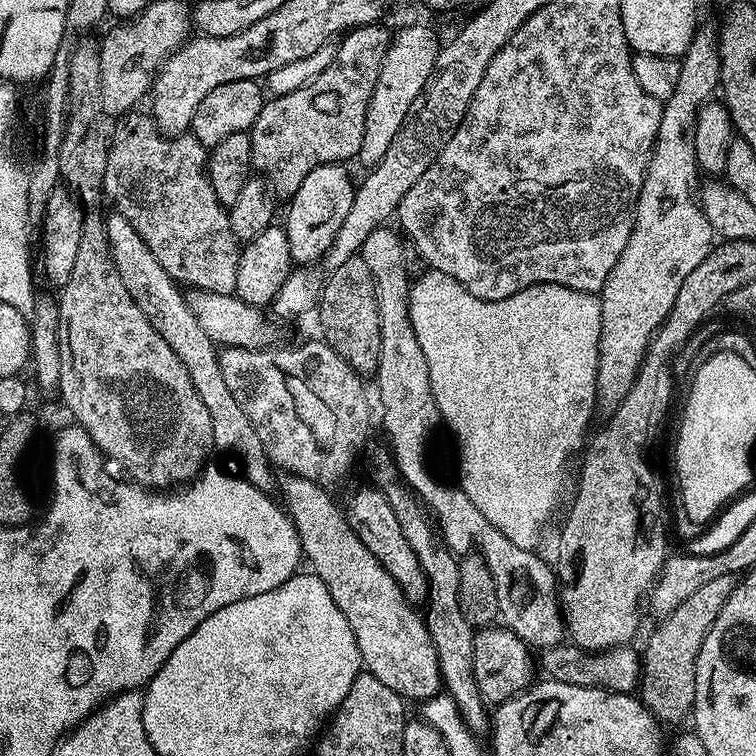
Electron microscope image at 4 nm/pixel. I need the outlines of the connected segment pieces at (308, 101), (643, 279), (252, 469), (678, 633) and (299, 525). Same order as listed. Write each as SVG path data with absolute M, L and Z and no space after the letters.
M377 22L352 29L336 44L334 62L318 78L285 96L265 99L250 130L252 167L267 179L277 197L292 197L306 174L318 166L357 159L366 129L367 106L393 38L382 25Z
M701 23L697 27L694 38L690 42L690 46L685 50L683 56L679 57L680 69L678 70L678 83L674 90L674 94L670 94L668 100L663 101L664 109L662 110L662 122L658 122L658 134L656 141L652 147L652 153L648 159L646 166L646 174L642 182L642 190L638 194L638 202L636 203L636 216L632 219L632 229L630 230L630 242L626 242L626 250L622 250L622 254L618 258L618 262L614 262L614 270L610 270L610 274L606 278L604 288L598 294L600 297L600 305L602 306L602 334L598 342L598 378L596 379L596 407L601 413L611 414L618 410L618 406L622 406L622 402L626 398L626 394L630 394L630 386L634 386L634 378L640 369L642 358L648 349L648 343L652 341L652 336L662 326L662 322L670 314L670 306L674 306L674 298L678 298L678 290L682 290L682 282L686 282L686 277L694 271L694 269L702 263L702 258L706 258L714 247L714 233L710 222L707 221L706 214L698 203L697 193L692 187L696 184L696 176L698 177L698 169L696 166L696 155L694 154L694 134L698 126L698 110L702 110L702 106L709 103L713 99L712 95L717 95L720 86L720 55L718 54L718 32L715 27L712 28L708 24Z
M117 210L110 211L104 216L104 229L106 230L106 238L108 239L108 255L112 258L112 265L116 268L116 272L122 278L122 286L126 286L126 294L130 294L130 298L146 315L147 320L159 333L162 334L167 345L174 350L174 354L178 355L178 360L186 366L187 374L194 383L194 390L198 390L198 398L202 398L202 406L206 406L206 410L210 413L210 430L212 431L212 442L217 449L232 448L234 455L240 459L242 475L244 479L251 482L255 488L265 490L273 487L274 476L272 480L273 465L270 463L268 456L264 453L262 442L258 438L258 433L254 431L254 426L250 426L250 418L246 418L246 410L242 410L242 406L238 406L234 394L230 394L230 389L226 386L226 380L222 377L221 364L219 359L219 351L217 345L209 338L209 335L202 330L198 320L188 306L187 297L176 284L172 276L168 275L166 270L162 268L160 262L156 260L156 256L152 254L152 250L148 248L146 242L139 237L138 231L127 221Z
M736 576L713 578L712 581L698 586L678 610L663 617L660 625L652 632L644 652L642 648L642 675L638 681L638 696L653 716L665 725L676 724L692 712L696 697L696 659L702 650L702 642L718 618L718 610L726 606L726 598L735 590Z
M291 474L281 477L278 488L280 484L283 505L300 536L303 559L312 563L311 571L330 590L334 606L346 614L358 642L361 665L382 686L390 686L409 701L423 702L437 695L442 688L438 654L421 613L419 616L419 611L404 599L400 584L390 578L378 558L366 550L324 484Z

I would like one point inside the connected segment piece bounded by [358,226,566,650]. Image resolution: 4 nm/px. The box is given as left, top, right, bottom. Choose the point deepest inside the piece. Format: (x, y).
(528, 601)

